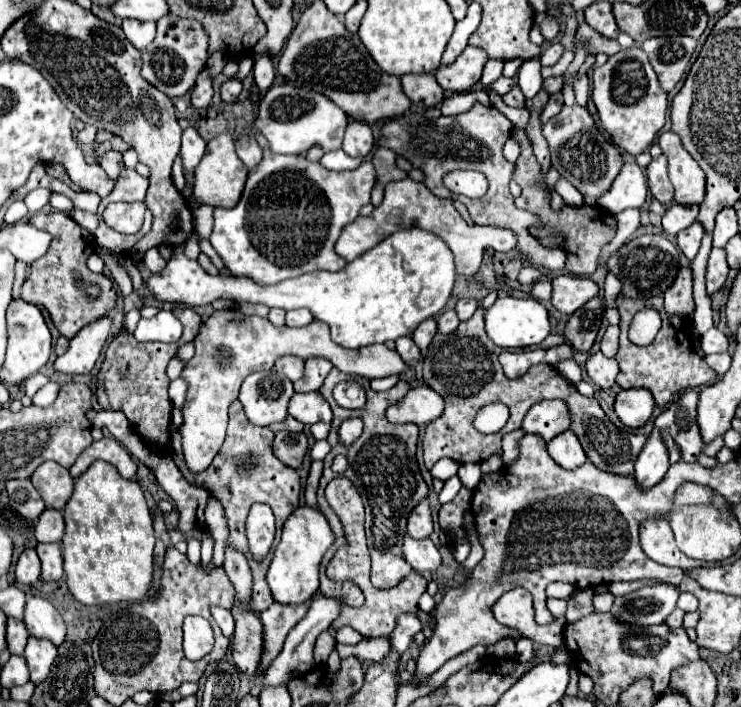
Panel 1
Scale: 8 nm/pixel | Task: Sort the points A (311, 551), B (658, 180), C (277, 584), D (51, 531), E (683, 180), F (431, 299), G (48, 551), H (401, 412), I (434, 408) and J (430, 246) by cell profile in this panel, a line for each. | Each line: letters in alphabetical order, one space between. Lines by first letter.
A C
B
D
E
F J
G
H I

